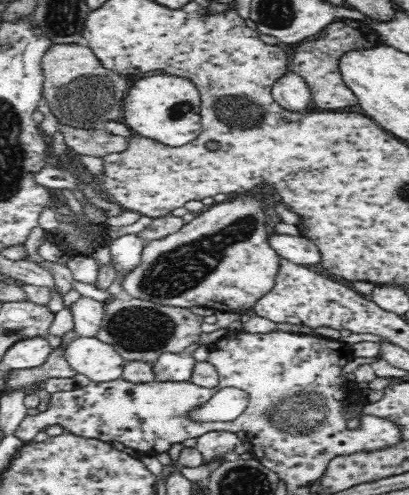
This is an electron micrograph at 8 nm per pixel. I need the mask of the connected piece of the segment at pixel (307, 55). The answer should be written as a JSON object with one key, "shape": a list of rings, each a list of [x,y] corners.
{"shape":[[[340,19],[328,24],[323,34],[315,36],[313,40],[298,42],[295,56],[292,56],[292,71],[298,74],[308,84],[312,94],[312,101],[323,111],[348,110],[349,107],[359,104],[355,93],[345,85],[341,71],[339,71],[339,58],[351,50],[361,48],[375,48],[382,44],[379,33],[375,32],[365,21],[353,19]]]}

